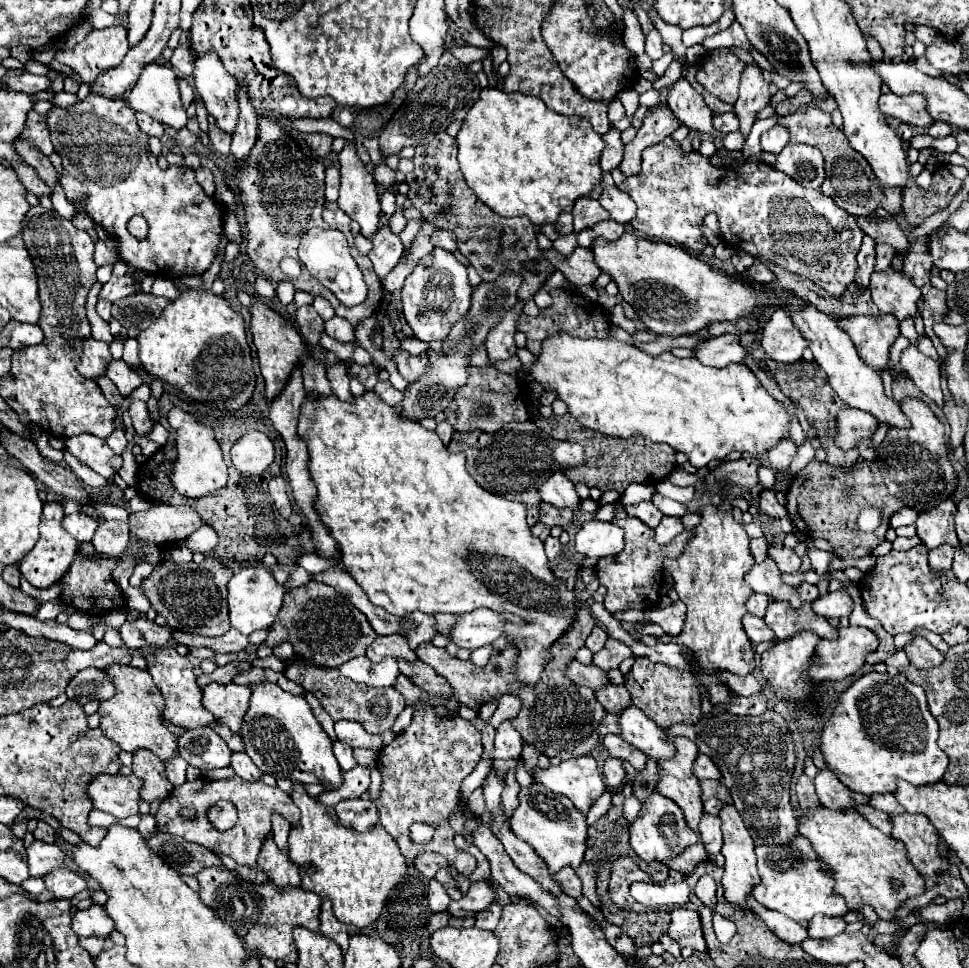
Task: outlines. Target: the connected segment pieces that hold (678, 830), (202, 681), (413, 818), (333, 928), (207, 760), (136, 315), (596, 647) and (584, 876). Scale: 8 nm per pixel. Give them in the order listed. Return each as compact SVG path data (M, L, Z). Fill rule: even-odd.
M654 792L648 798L648 804L642 806L636 822L630 824L630 846L634 848L638 858L644 862L662 862L664 864L666 860L682 854L694 842L698 842L698 834L688 828L682 808L674 800L664 798L658 792Z
M230 662L230 664L226 664L226 666L218 666L212 674L204 674L204 676L200 676L198 678L198 684L200 684L200 688L204 688L206 684L210 684L210 682L218 682L218 684L228 684L228 682L232 682L234 680L234 676L238 676L240 672L246 672L246 670L250 670L252 668L252 664L250 662Z
M420 702L418 712L406 732L398 734L390 746L384 746L378 754L378 770L382 772L382 798L376 804L380 810L380 824L396 840L402 854L412 860L422 850L412 844L410 826L414 822L430 824L436 828L434 838L424 848L438 852L450 860L460 874L470 876L476 868L476 858L464 850L458 850L454 840L454 830L448 822L450 814L458 808L462 800L460 784L476 768L482 758L480 730L476 730L468 720L438 716L434 706Z
M326 898L322 900L320 930L322 930L322 934L324 934L328 940L336 942L336 944L342 948L342 952L348 950L348 926L346 926L346 924L344 924L344 926L338 924L338 920L336 920L336 916L334 916L334 912L332 912L332 906L330 906L330 902L328 902Z
M198 728L180 736L178 754L200 770L214 770L230 766L232 750L212 728Z
M138 292L122 300L116 300L112 304L112 318L116 318L124 328L134 326L138 330L144 330L156 320L156 316L160 316L168 302L170 300L162 296Z
M596 626L596 628L592 630L592 634L586 638L586 648L590 648L592 654L600 652L600 650L604 648L604 644L606 644L606 638L608 638L608 634L606 634L600 626Z
M584 862L584 864L576 870L576 874L578 874L578 876L580 876L580 880L582 880L582 890L586 892L586 898L592 902L593 906L600 908L601 902L597 896L596 890L594 890L596 872L592 872L592 864Z

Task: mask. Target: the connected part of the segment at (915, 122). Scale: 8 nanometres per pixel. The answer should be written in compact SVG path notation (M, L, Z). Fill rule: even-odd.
M892 92L882 94L880 110L886 116L894 116L912 128L926 128L934 122L934 118L928 114L926 96L922 94L908 94L908 96L896 96Z

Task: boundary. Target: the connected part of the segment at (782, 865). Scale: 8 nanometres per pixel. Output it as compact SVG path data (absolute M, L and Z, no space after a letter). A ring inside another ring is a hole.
M798 834L788 844L756 846L756 856L762 882L754 888L754 898L768 910L782 912L796 922L808 922L816 914L844 916L846 912L850 912L846 900L834 892L834 880L832 874L828 874L828 866L820 860L810 840L806 840L804 836Z

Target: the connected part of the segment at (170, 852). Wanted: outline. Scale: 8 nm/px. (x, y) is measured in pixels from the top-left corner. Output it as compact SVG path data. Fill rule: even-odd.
M156 832L152 838L148 838L148 846L154 852L160 852L162 860L178 874L196 876L202 868L208 868L208 866L222 868L222 860L212 850L200 844L186 842L180 836Z

